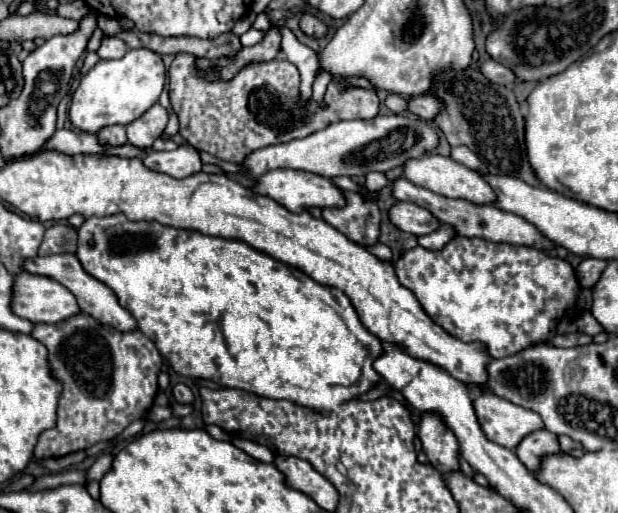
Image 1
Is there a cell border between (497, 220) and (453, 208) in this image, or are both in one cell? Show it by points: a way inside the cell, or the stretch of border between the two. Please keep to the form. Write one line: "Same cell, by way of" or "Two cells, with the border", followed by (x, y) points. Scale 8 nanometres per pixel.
Same cell, by way of (473, 211)

